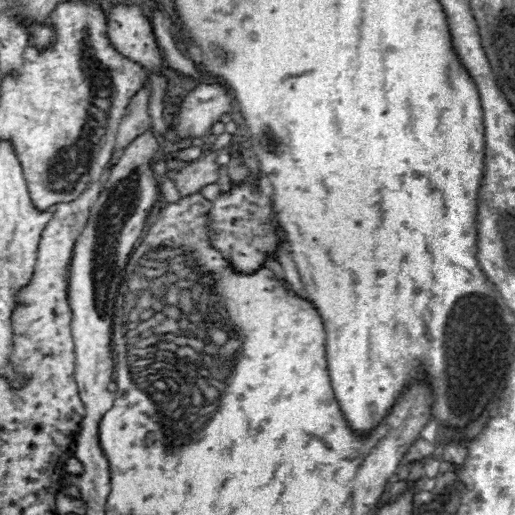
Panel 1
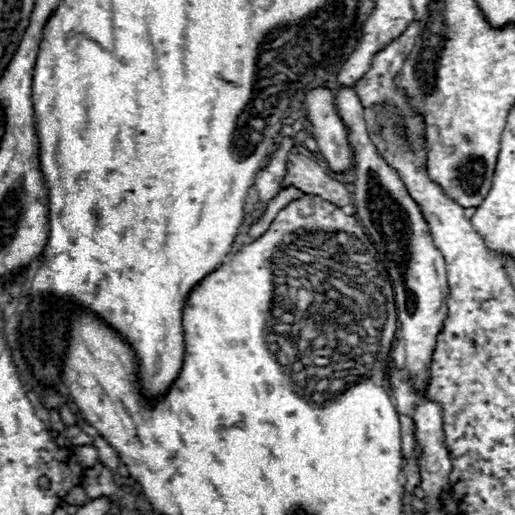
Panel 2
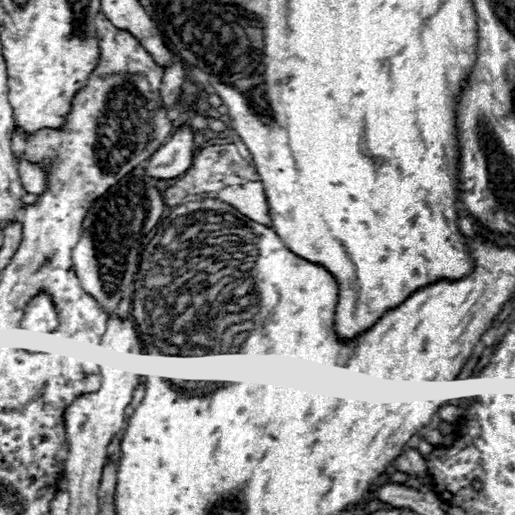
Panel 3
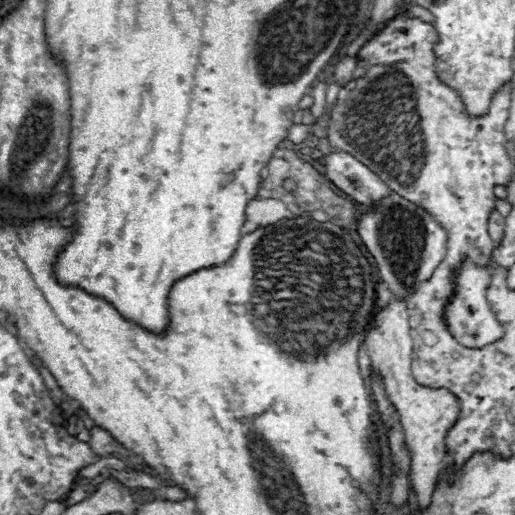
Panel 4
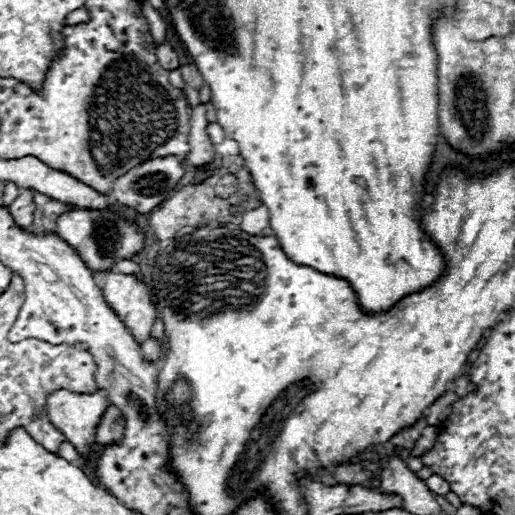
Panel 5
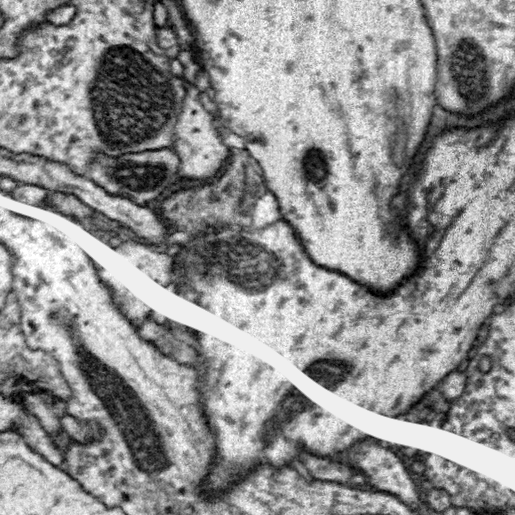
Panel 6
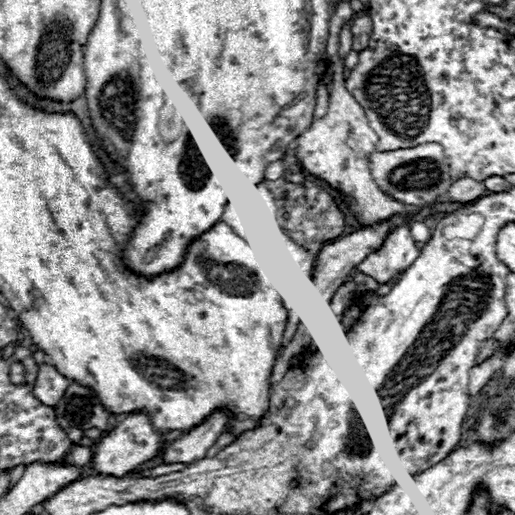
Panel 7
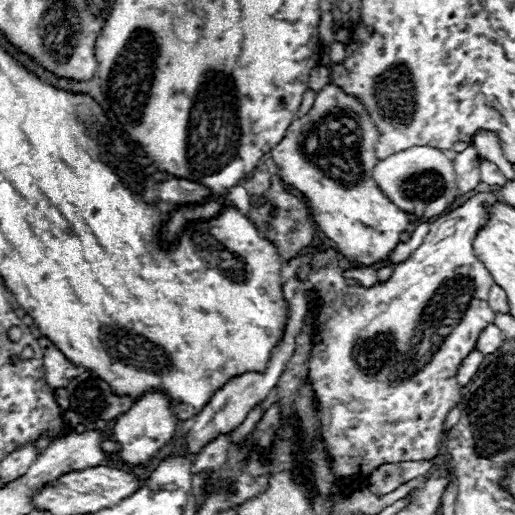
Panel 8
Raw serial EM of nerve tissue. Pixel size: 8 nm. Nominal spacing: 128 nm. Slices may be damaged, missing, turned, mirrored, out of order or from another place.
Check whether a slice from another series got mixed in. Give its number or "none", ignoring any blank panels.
none

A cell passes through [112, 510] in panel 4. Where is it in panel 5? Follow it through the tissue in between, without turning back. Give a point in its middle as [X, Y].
[396, 478]

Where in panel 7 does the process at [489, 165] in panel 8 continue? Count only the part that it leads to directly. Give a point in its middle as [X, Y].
[494, 184]

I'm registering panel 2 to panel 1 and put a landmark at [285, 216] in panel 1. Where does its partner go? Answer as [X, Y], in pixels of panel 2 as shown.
[228, 212]

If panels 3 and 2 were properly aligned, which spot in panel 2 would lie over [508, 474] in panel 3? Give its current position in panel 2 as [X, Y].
[6, 471]

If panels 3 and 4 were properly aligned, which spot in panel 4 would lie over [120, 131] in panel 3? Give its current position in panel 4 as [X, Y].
[394, 137]

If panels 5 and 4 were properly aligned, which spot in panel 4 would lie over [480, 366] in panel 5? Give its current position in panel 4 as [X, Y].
[34, 366]

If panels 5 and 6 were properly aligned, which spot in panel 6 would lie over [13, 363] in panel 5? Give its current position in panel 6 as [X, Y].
[7, 375]

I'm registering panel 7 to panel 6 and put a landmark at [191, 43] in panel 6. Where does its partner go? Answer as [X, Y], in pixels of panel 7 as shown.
[336, 42]

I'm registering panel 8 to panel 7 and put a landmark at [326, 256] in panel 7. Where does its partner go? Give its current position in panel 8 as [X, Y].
[309, 264]

